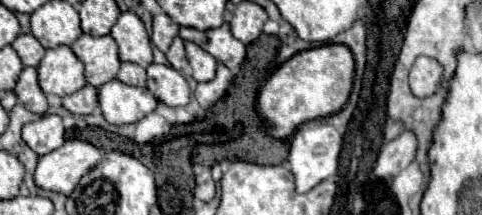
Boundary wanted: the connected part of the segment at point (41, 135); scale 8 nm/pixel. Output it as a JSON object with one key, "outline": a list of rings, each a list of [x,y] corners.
{"outline":[[[43,115],[23,127],[23,141],[39,155],[47,155],[65,143],[65,127],[59,115]]]}

